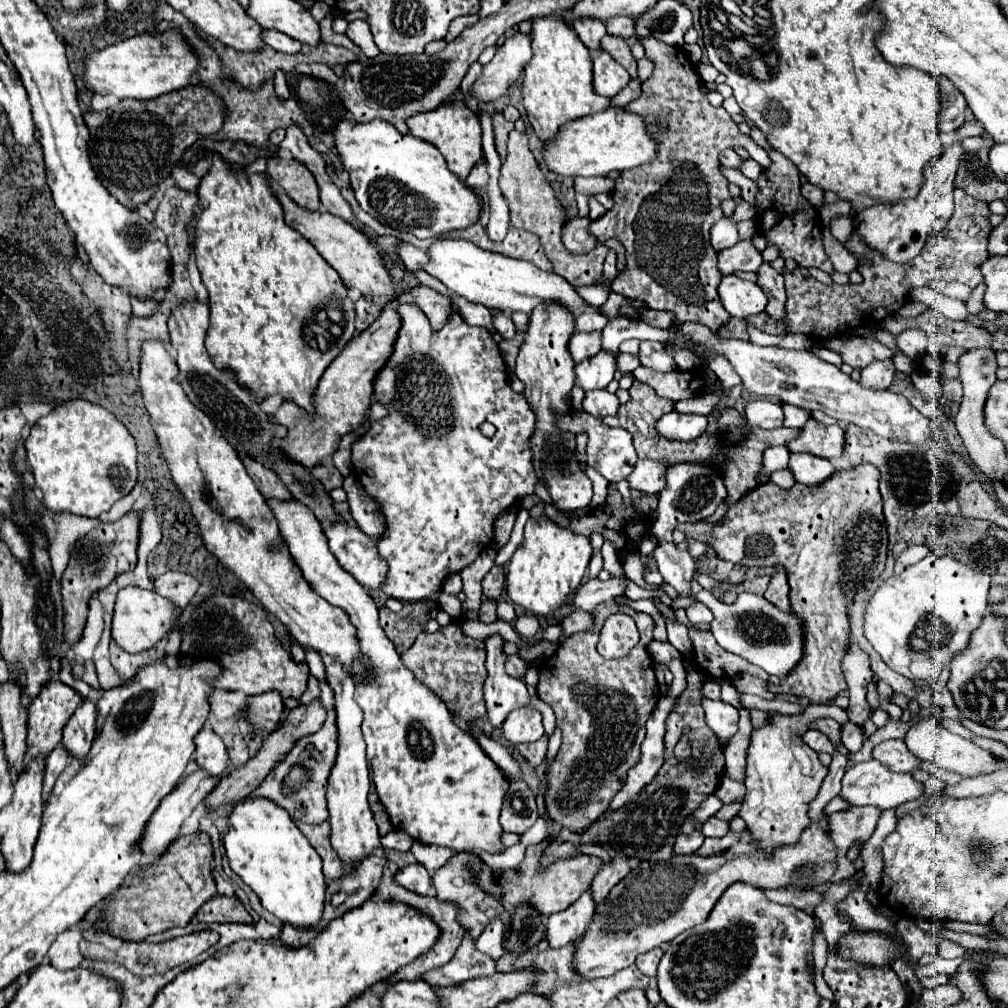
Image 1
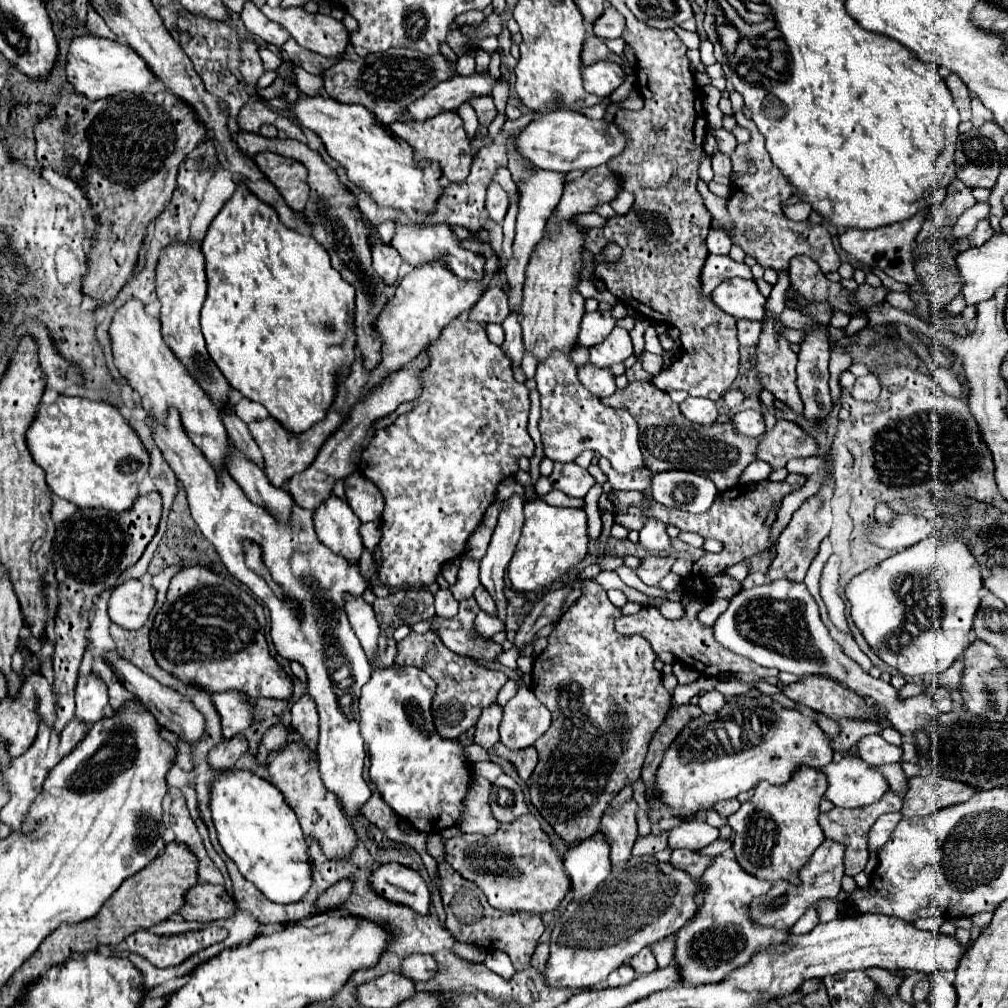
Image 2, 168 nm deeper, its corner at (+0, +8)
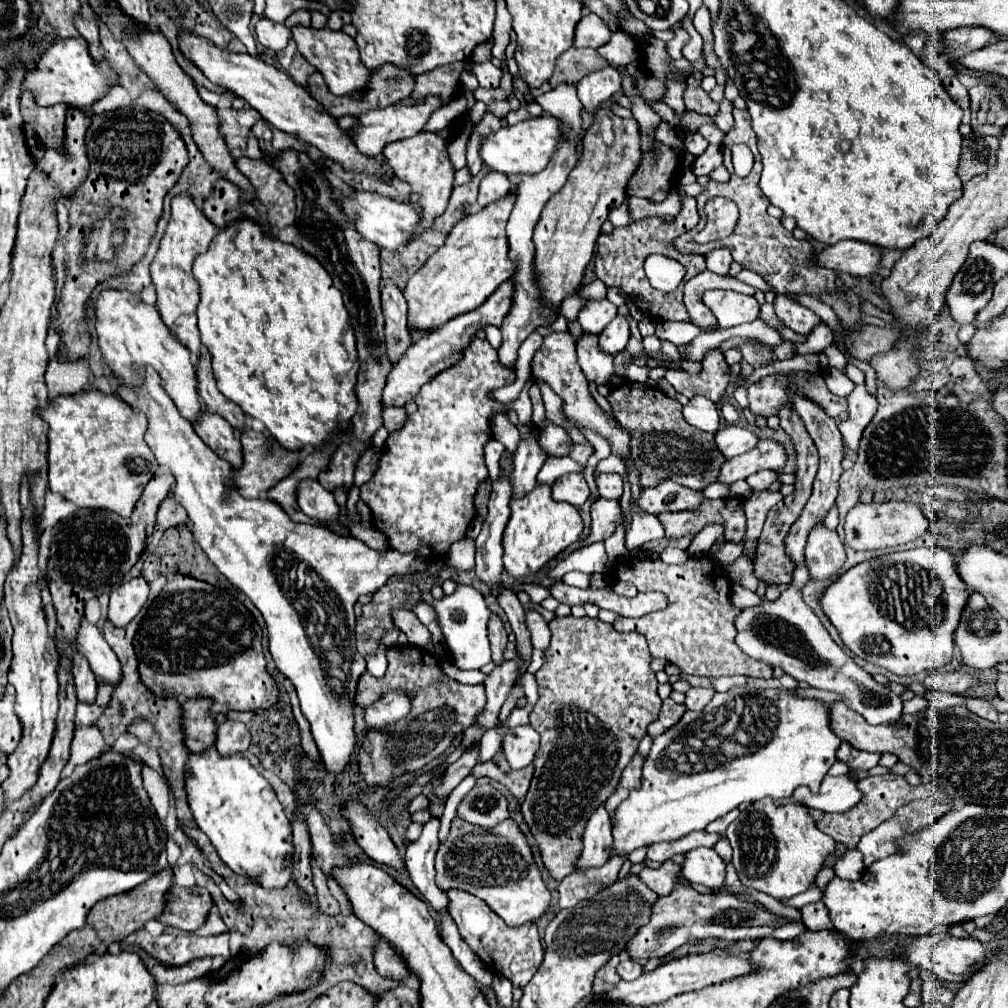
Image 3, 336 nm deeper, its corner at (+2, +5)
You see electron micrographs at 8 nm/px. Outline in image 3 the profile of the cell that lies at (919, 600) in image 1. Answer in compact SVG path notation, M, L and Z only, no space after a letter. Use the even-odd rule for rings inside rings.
M913 548L893 552L883 558L861 562L841 574L821 596L819 604L839 630L845 646L859 658L883 666L897 676L913 676L921 670L941 670L953 658L955 630L959 626L963 608L967 606L969 590L959 578L955 554L945 548Z

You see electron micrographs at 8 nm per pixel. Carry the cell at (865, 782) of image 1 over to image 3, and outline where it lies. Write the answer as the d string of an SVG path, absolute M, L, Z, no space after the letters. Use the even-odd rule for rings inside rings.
M827 774L821 782L819 792L811 792L807 786L799 786L787 800L805 802L809 808L819 808L823 812L847 812L863 800L863 792L857 788L857 780L851 774Z

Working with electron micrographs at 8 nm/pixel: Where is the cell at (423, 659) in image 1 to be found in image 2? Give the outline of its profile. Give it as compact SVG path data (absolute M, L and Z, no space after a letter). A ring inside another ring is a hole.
M433 631L423 635L409 633L403 641L399 641L395 665L413 665L425 669L425 673L437 683L433 697L433 723L437 723L437 733L443 739L457 739L461 733L471 729L477 723L481 711L489 707L489 703L495 703L499 689L507 681L505 673L483 669L473 663L473 659L449 651Z

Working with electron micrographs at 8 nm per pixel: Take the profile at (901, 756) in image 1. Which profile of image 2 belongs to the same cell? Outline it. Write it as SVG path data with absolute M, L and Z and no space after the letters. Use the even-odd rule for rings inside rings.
M865 735L857 743L859 757L869 765L883 765L883 763L897 763L901 759L901 749L887 743L881 735Z

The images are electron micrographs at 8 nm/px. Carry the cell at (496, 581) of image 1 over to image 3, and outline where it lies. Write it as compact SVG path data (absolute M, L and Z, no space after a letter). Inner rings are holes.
M491 612L491 618L487 622L489 628L489 640L491 640L491 650L493 650L493 662L501 664L503 662L503 650L507 644L507 632L503 628L503 622L495 612Z

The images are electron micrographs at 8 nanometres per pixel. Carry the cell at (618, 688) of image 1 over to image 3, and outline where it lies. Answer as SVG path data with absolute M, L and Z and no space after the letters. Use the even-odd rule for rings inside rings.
M555 618L549 622L551 644L545 650L545 664L537 670L539 700L529 714L531 726L541 734L541 746L535 754L535 774L521 812L529 830L539 842L545 868L561 880L573 872L575 858L583 850L583 830L589 816L615 792L621 772L637 754L637 746L647 734L647 726L659 716L663 700L657 694L657 678L651 670L651 652L643 634L617 632L599 618Z

